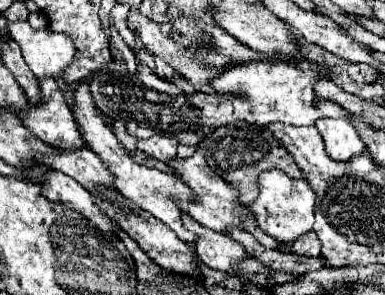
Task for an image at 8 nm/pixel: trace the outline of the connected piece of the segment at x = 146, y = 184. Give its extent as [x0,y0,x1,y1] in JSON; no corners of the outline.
[71,83,195,245]

